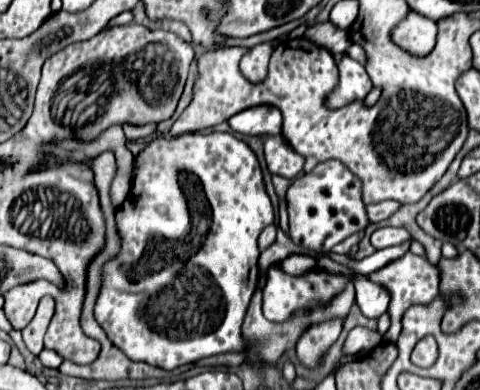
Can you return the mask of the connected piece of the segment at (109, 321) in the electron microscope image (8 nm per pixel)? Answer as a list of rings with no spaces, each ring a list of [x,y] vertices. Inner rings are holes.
[[[220,131],[184,134],[176,137],[176,139],[170,139],[170,141],[156,137],[138,155],[138,169],[136,169],[136,175],[134,175],[134,181],[132,181],[130,195],[120,205],[120,209],[116,213],[116,219],[118,219],[118,231],[120,231],[120,237],[122,237],[122,251],[120,251],[120,255],[116,259],[112,259],[104,267],[102,289],[100,289],[96,307],[94,307],[96,321],[100,323],[100,327],[108,335],[108,339],[120,351],[124,351],[132,361],[146,361],[150,365],[156,365],[156,367],[162,367],[162,369],[168,369],[168,371],[176,369],[176,367],[180,367],[184,363],[194,363],[198,359],[220,355],[220,353],[246,353],[248,363],[256,371],[260,371],[264,367],[264,359],[242,337],[242,323],[244,323],[244,317],[246,317],[246,309],[248,309],[250,299],[252,299],[252,295],[256,291],[258,275],[260,275],[260,269],[258,269],[258,255],[260,255],[260,251],[258,251],[256,241],[258,241],[258,235],[262,233],[262,229],[268,227],[270,223],[274,223],[274,207],[272,207],[272,201],[270,201],[270,197],[266,193],[256,153],[244,141],[236,139],[230,133],[220,133]],[[226,255],[236,255],[232,283],[224,283],[224,257]]]

